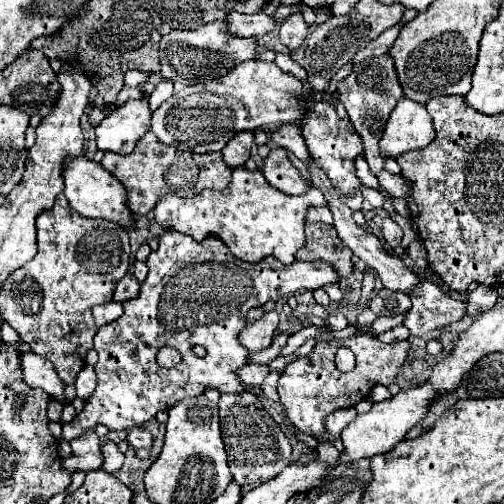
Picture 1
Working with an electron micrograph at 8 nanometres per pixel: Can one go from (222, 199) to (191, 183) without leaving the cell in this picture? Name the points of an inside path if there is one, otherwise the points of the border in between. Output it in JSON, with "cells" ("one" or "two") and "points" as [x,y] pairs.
{"cells":"two","points":[[153,211],[158,199],[170,193],[186,198],[198,195],[200,191],[207,188],[215,190],[225,189],[230,184],[233,170]]}

